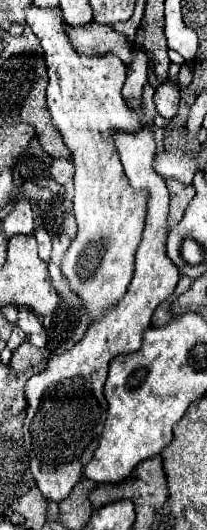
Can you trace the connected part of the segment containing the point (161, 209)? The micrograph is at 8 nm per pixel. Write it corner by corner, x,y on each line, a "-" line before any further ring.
133,47
135,59
127,67
127,81
123,87
123,97
135,99
135,109
141,117
143,129
137,135
115,133
115,147
119,151
121,163
125,167
125,175
131,181
131,187
137,191
147,191
147,217
141,243
135,253
135,273
133,281
123,295
123,299
109,307
101,317
97,317
85,337
75,343
69,351
61,355
53,355
47,361
47,367
33,375
25,385
27,397
27,417
23,423
23,439
25,447
31,455
31,473
37,481
39,491
49,501
63,501
69,497
73,485
83,475
81,455
93,455
103,431
107,401
103,397
103,385
107,379
107,367
113,357
135,353
141,347
143,331
151,323
151,315
159,303
163,303
175,289
179,281
177,267
169,261
165,253
167,241
167,211
169,211
169,191
165,181
153,171
153,155
155,155
155,139
151,133
151,117
145,117
141,111
141,91
147,83
147,57
141,49

